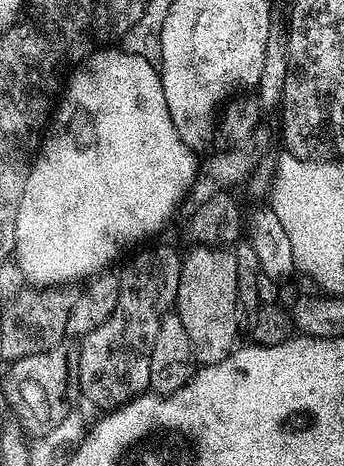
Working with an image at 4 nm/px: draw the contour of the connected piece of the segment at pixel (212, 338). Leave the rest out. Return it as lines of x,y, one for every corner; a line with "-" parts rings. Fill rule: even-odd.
196,246
188,255
183,255
180,264
174,314
186,328
193,359
201,367
226,360
238,346
236,333
240,330
241,304
235,260
231,249

